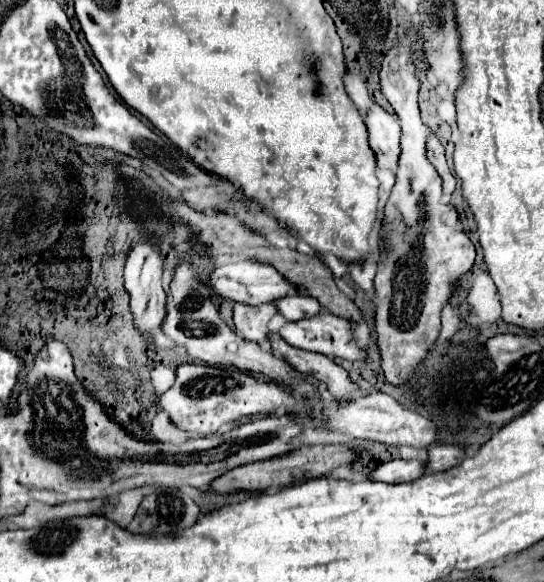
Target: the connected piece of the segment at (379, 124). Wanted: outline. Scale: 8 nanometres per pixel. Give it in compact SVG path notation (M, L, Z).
M373 105L367 115L367 131L369 131L369 145L375 151L379 169L397 171L401 155L399 123L391 115L387 115L379 105Z

